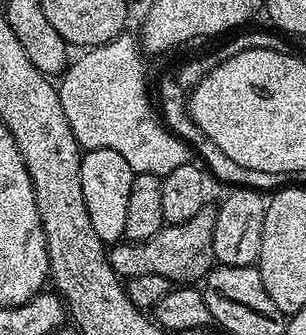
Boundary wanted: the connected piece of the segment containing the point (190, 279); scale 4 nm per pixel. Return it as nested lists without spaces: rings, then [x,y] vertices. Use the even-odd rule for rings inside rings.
[[[209,206],[198,210],[194,218],[181,224],[169,224],[161,228],[154,238],[121,242],[108,248],[108,261],[116,275],[121,278],[158,274],[171,280],[176,286],[192,286],[203,281],[214,267],[214,222],[216,208]],[[200,280],[200,281],[196,281]]]

